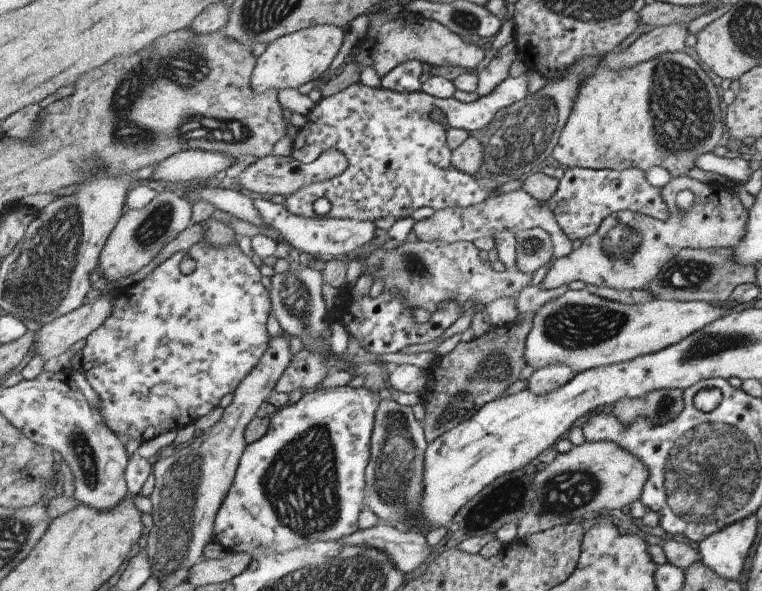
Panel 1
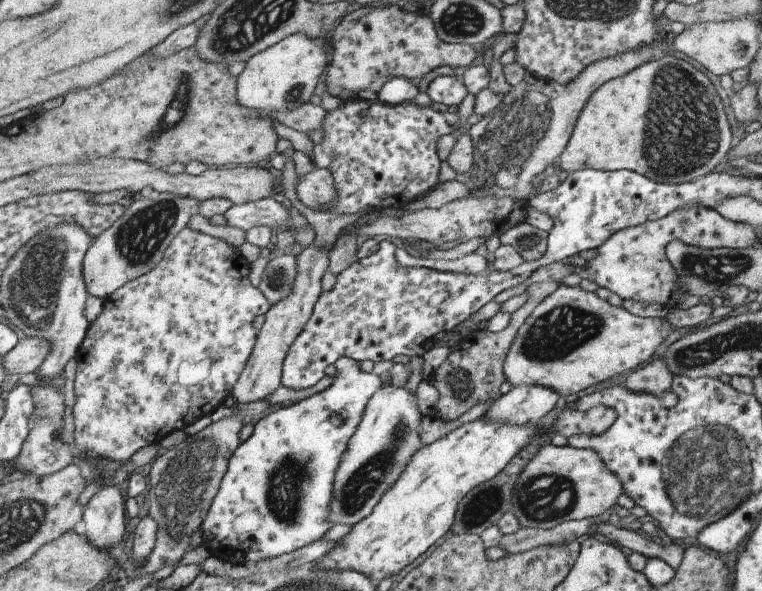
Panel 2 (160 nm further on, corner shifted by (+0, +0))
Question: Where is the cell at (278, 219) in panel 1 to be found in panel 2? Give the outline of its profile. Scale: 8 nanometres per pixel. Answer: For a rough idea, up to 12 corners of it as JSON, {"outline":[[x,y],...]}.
{"outline":[[268,199],[235,205],[225,220],[245,232],[254,226],[276,230],[286,222],[284,204]]}

